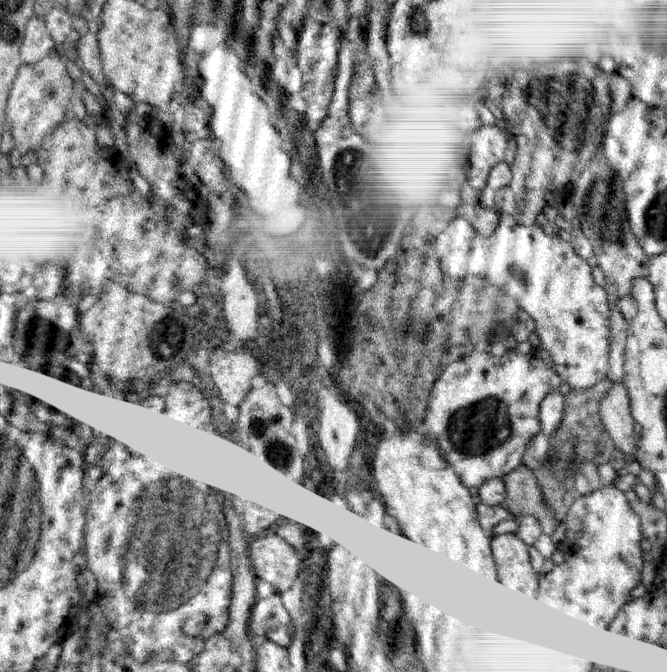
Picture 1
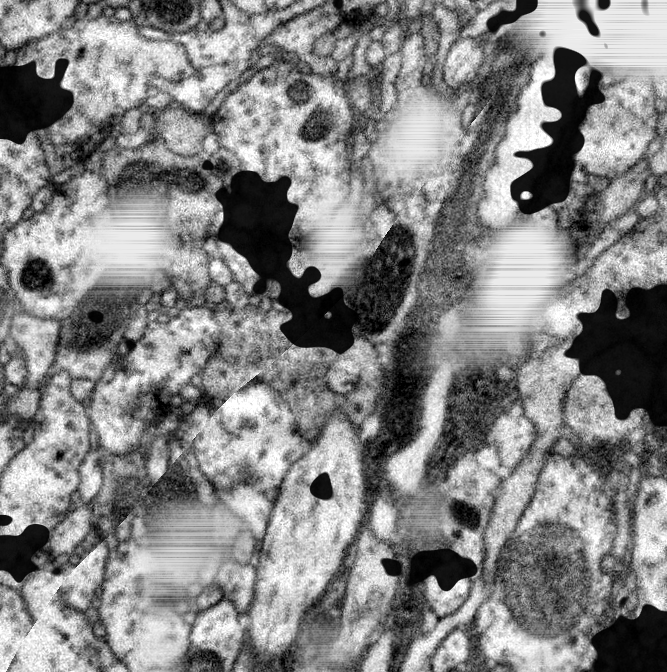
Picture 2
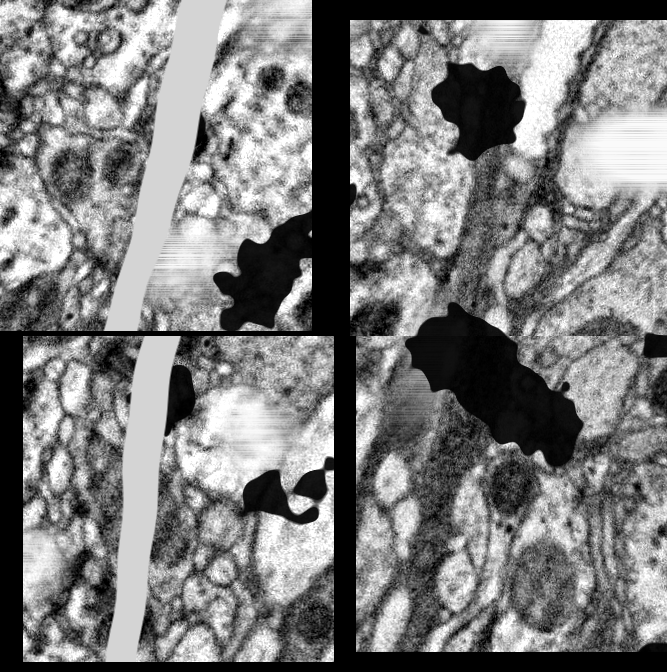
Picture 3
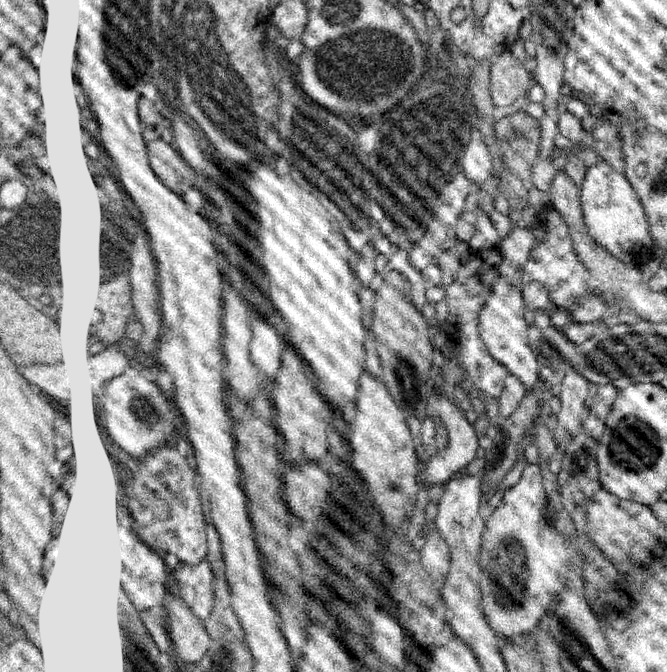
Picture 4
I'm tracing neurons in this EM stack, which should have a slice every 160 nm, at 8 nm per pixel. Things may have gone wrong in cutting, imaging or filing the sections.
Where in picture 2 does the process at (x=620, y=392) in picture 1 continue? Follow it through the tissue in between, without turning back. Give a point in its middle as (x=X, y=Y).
(x=76, y=527)

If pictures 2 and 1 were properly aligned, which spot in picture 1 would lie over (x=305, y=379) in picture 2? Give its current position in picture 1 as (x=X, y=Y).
(x=436, y=326)

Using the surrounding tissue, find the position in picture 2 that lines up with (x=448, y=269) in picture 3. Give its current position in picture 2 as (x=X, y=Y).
(x=448, y=230)

